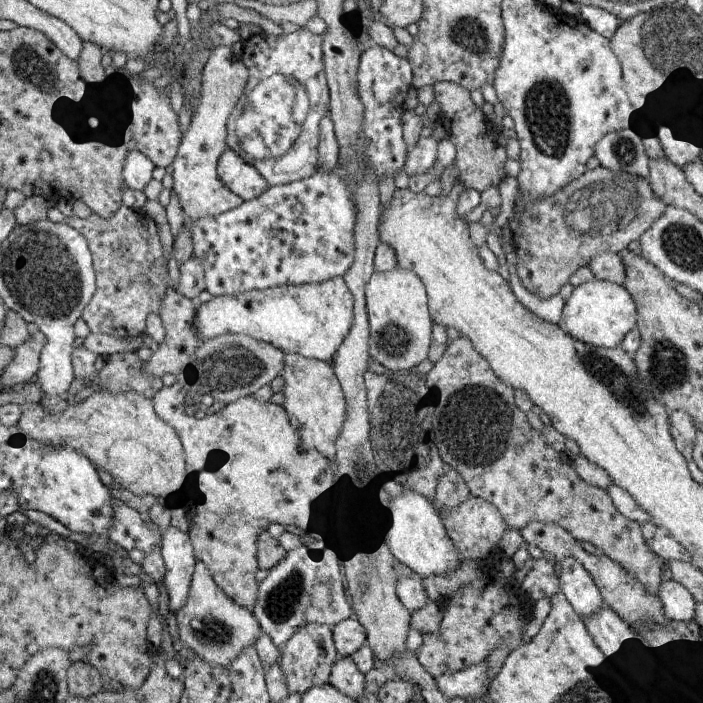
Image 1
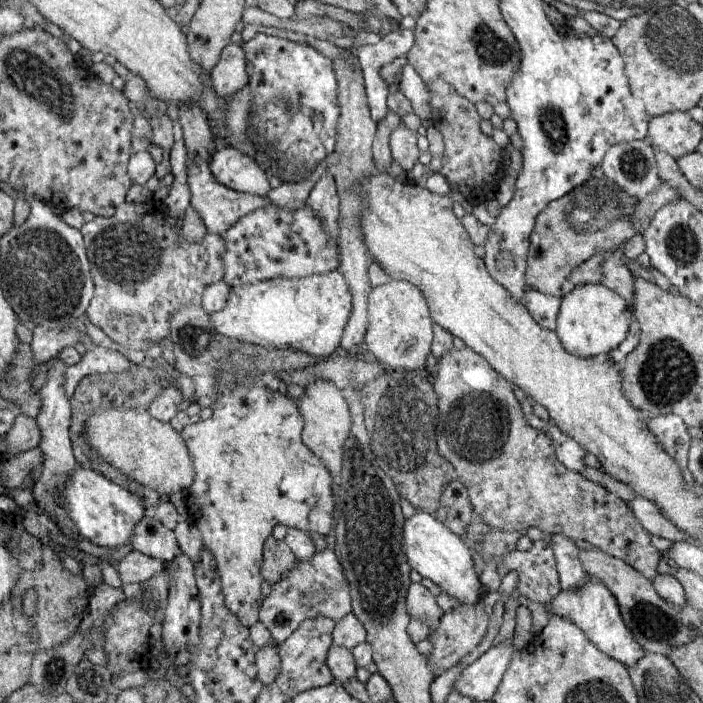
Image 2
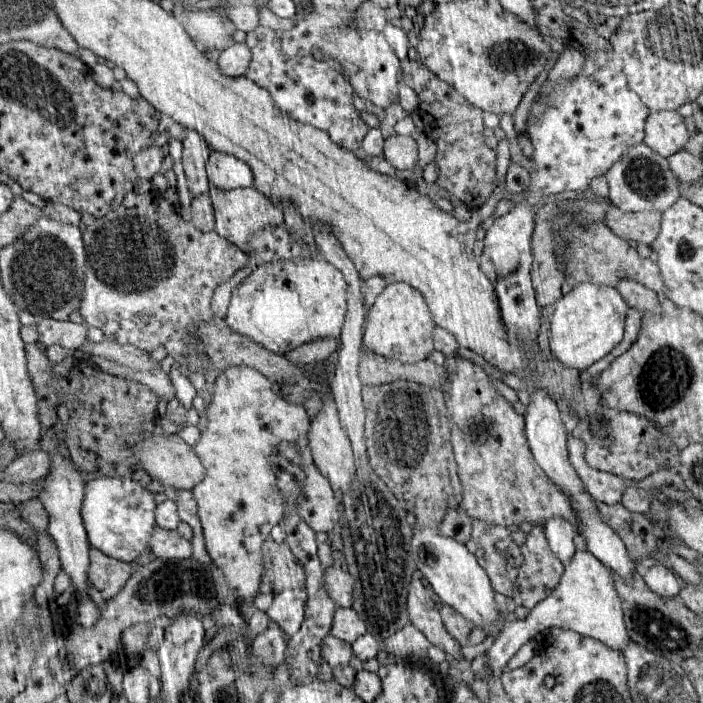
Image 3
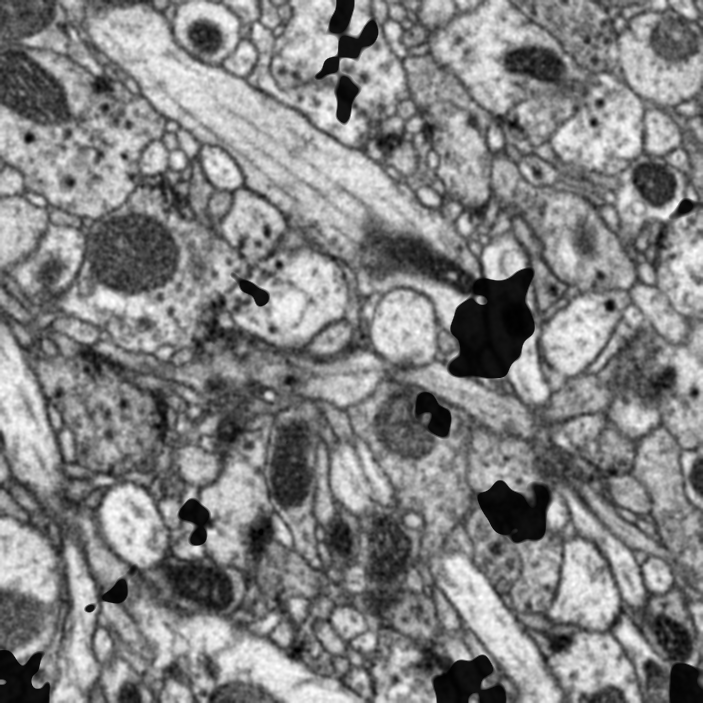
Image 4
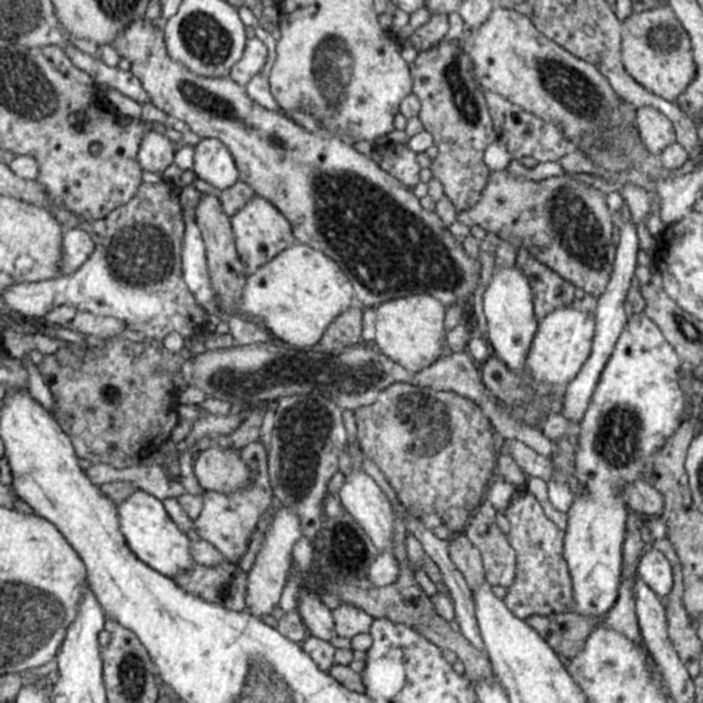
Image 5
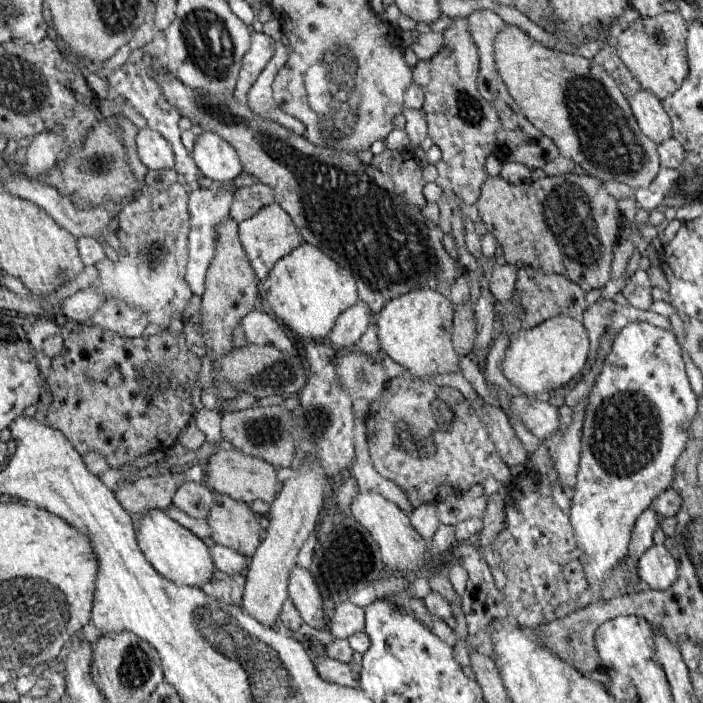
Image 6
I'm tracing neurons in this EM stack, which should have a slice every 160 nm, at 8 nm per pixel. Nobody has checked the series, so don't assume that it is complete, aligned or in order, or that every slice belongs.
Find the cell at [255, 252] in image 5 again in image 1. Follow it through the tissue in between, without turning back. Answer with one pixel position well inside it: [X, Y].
[202, 194]

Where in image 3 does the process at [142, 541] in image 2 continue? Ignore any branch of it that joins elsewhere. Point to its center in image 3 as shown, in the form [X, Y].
[168, 544]

